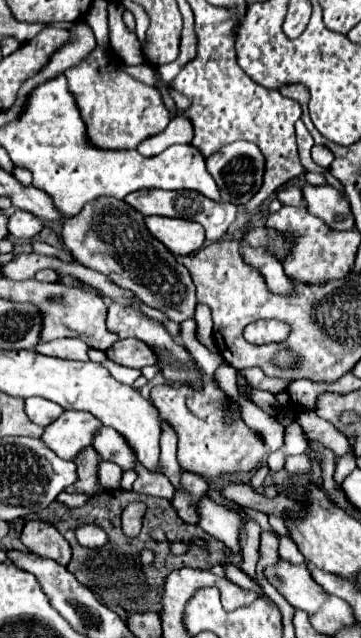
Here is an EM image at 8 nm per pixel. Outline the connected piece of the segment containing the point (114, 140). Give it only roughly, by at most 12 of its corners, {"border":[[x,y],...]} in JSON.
{"border":[[97,44],[65,74],[101,148],[171,120],[161,94]]}

